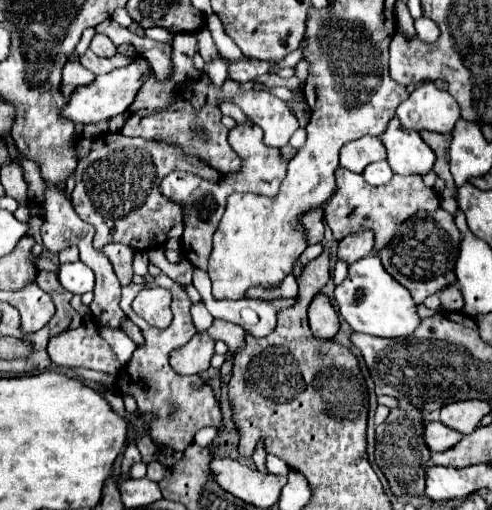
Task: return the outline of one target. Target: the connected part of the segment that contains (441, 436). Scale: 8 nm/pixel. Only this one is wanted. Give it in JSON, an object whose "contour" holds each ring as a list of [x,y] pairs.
{"contour":[[[434,421],[434,423],[426,423],[426,441],[428,441],[428,447],[432,453],[442,453],[442,451],[448,451],[452,449],[452,445],[456,445],[460,439],[462,439],[462,433],[458,433],[456,429],[450,429],[446,427],[444,423],[440,421]]]}

